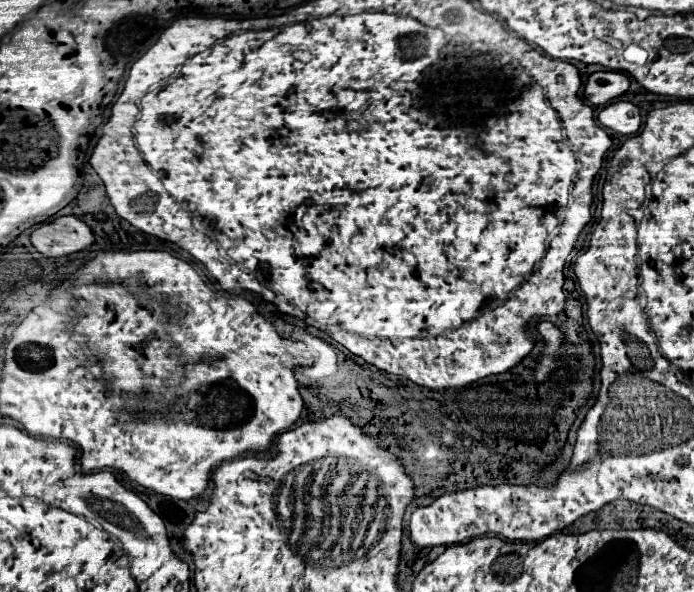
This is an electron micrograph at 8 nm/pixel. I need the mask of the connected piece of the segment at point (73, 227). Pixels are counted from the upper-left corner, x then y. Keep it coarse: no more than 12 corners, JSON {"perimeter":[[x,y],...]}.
{"perimeter":[[63,216],[35,228],[31,242],[45,258],[89,250],[83,220]]}

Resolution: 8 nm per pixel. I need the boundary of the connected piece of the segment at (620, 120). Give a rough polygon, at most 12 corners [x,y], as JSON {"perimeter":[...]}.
{"perimeter":[[617,100],[599,112],[599,122],[623,136],[641,128],[639,108]]}

